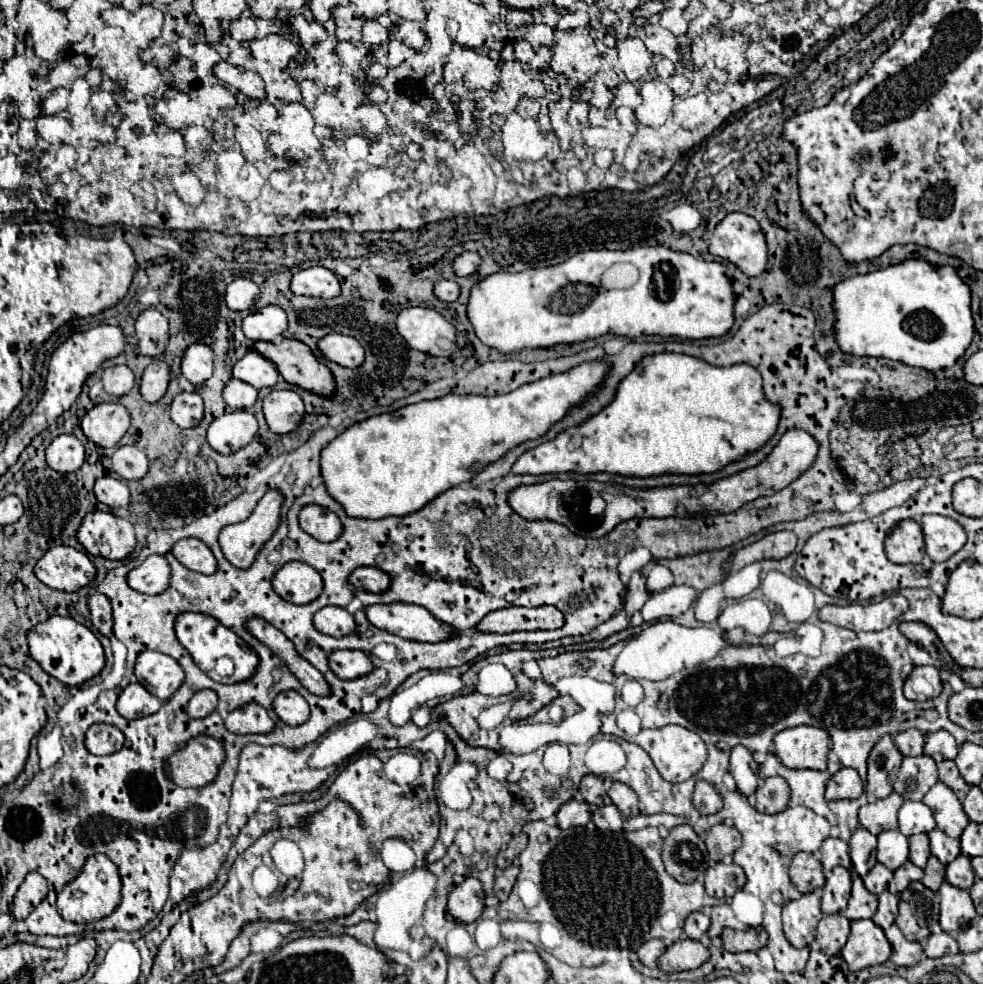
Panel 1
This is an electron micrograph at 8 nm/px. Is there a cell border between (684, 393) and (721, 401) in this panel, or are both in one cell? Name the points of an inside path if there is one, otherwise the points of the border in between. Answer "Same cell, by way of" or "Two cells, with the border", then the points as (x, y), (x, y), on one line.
Same cell, by way of (703, 401)

